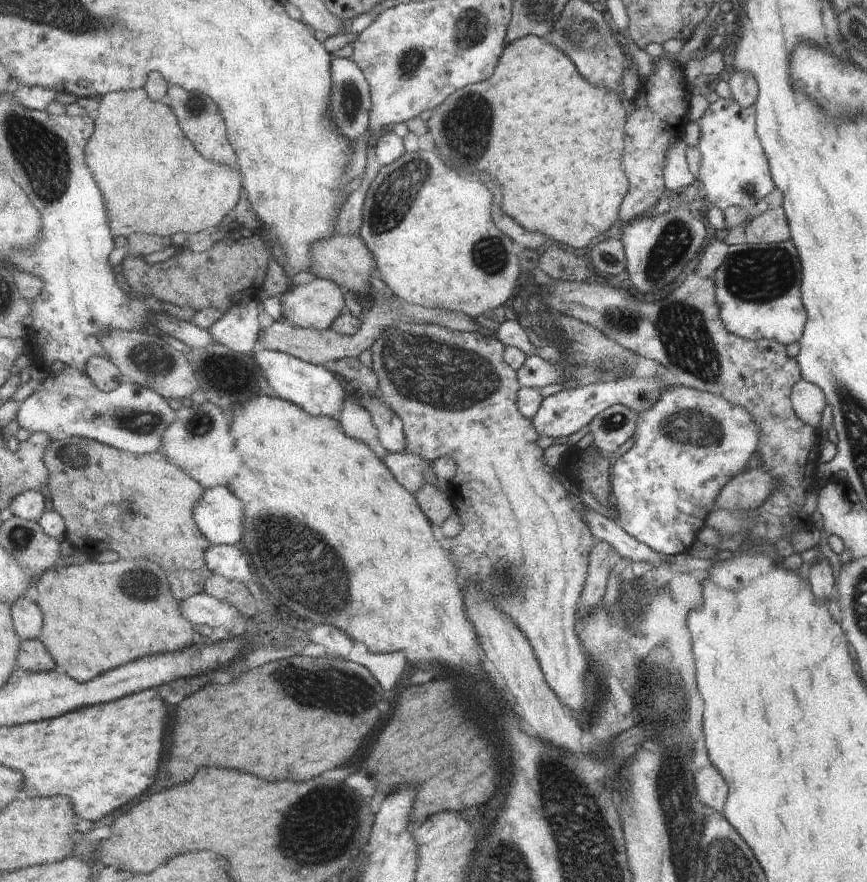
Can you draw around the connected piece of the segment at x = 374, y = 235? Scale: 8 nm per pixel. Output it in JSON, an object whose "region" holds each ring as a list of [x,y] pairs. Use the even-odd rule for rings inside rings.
{"region":[[[434,150],[417,154],[407,152],[397,162],[381,167],[372,180],[363,208],[361,236],[377,256],[378,274],[393,295],[402,298],[403,302],[477,318],[499,306],[508,309],[521,276],[515,242],[493,222],[493,204],[493,194],[485,184],[449,170]]]}

